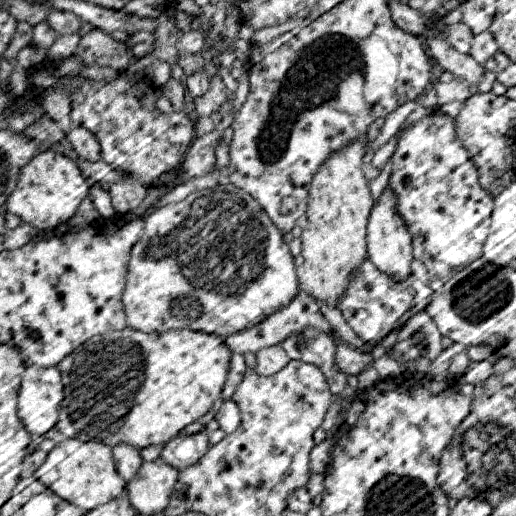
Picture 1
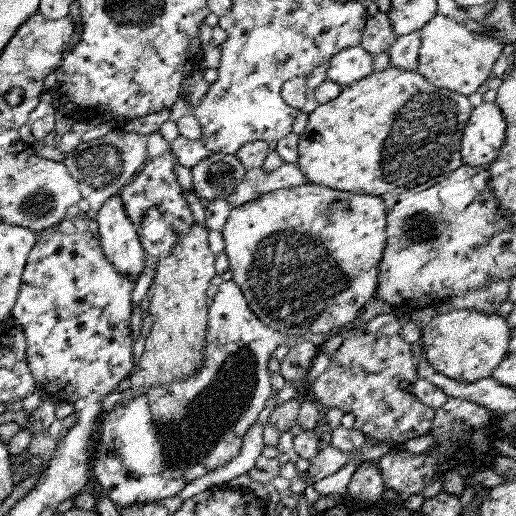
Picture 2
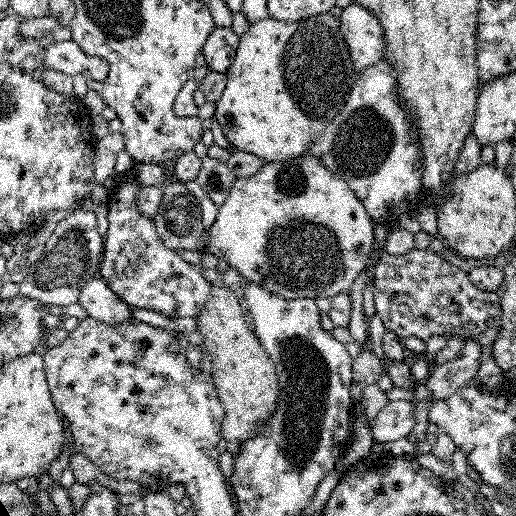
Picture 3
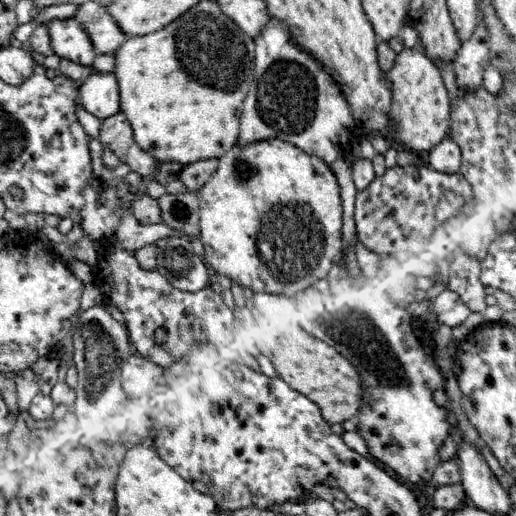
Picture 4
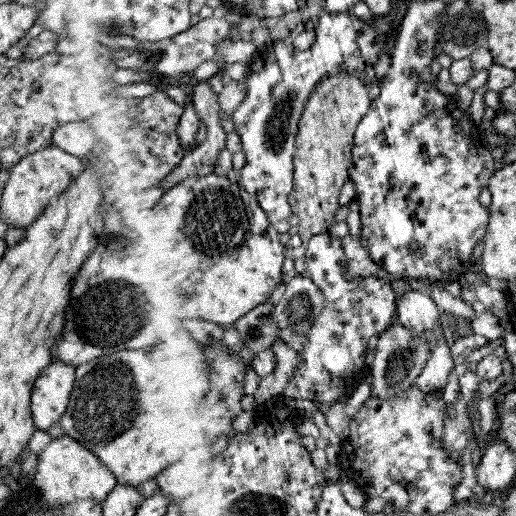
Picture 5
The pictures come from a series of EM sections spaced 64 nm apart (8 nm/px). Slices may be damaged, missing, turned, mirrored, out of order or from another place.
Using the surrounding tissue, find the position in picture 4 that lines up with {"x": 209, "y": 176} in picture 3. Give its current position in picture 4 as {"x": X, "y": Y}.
{"x": 173, "y": 210}

